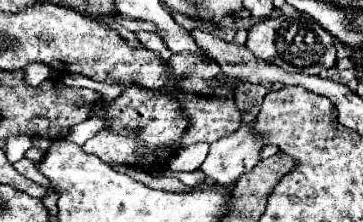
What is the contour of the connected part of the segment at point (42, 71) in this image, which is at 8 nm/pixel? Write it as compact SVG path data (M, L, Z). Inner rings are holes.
M41 62L25 66L23 72L25 72L25 80L27 80L29 86L39 86L43 80L57 79L59 75L55 70L51 70L49 66L43 66Z

